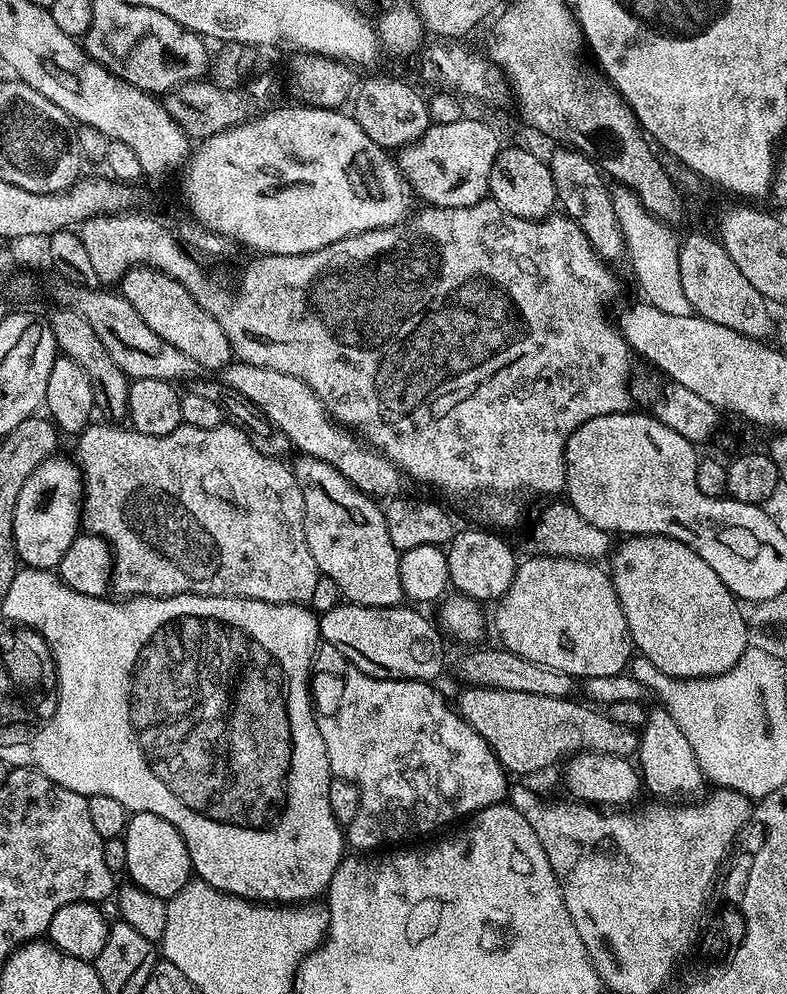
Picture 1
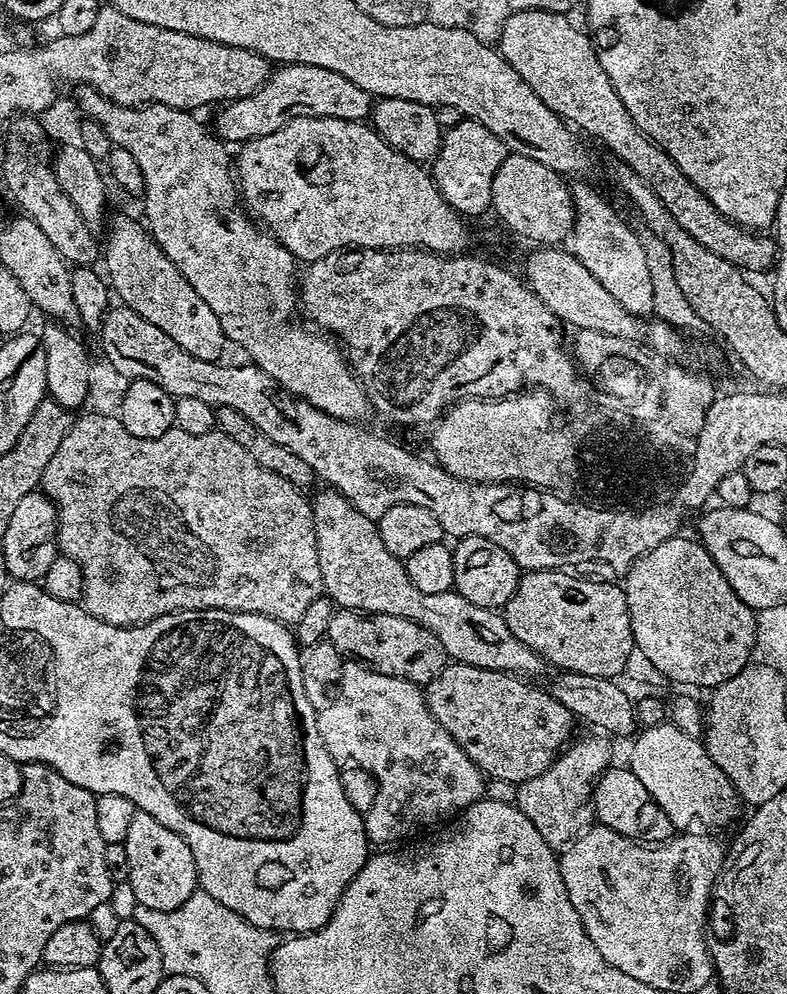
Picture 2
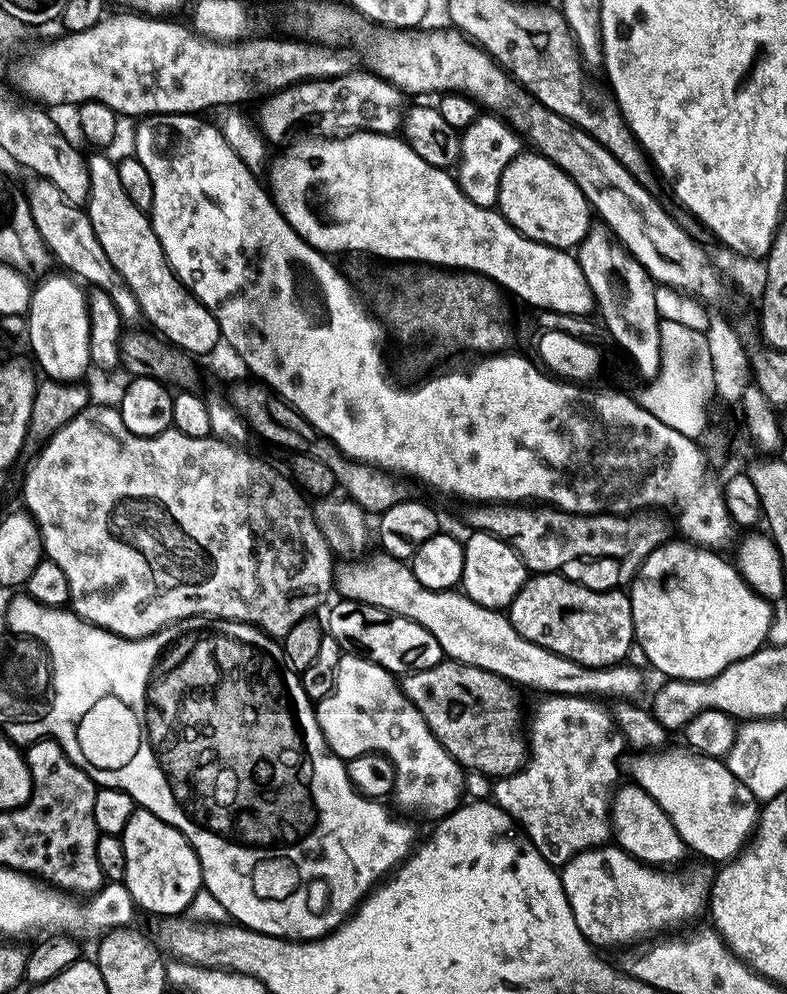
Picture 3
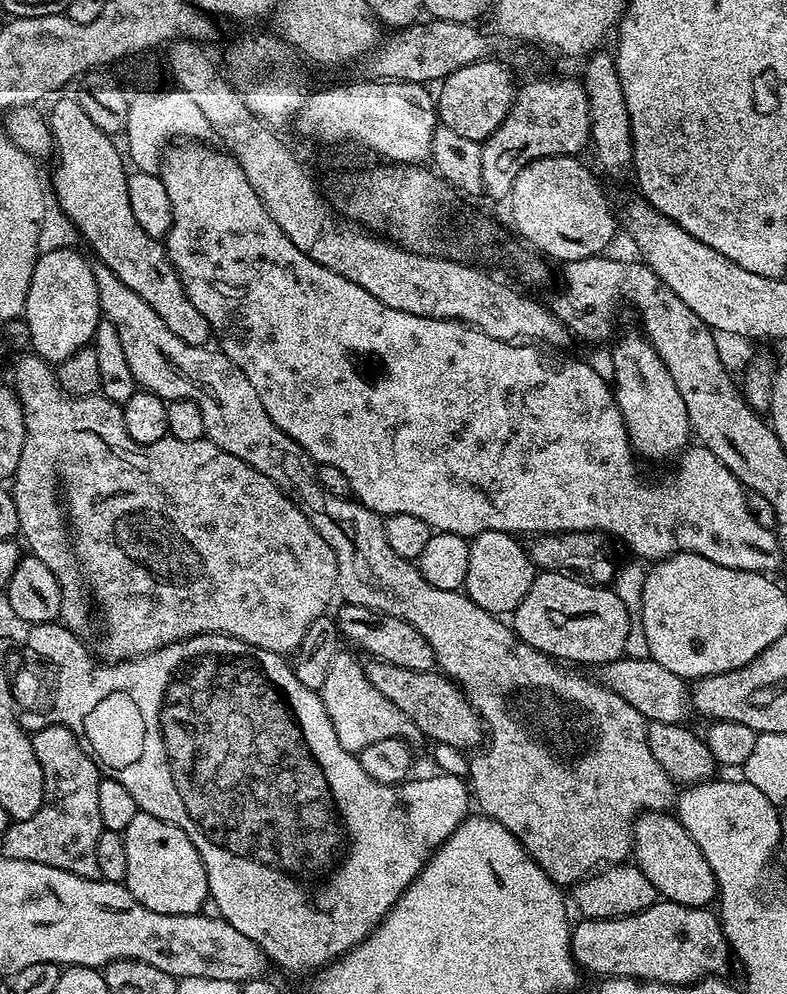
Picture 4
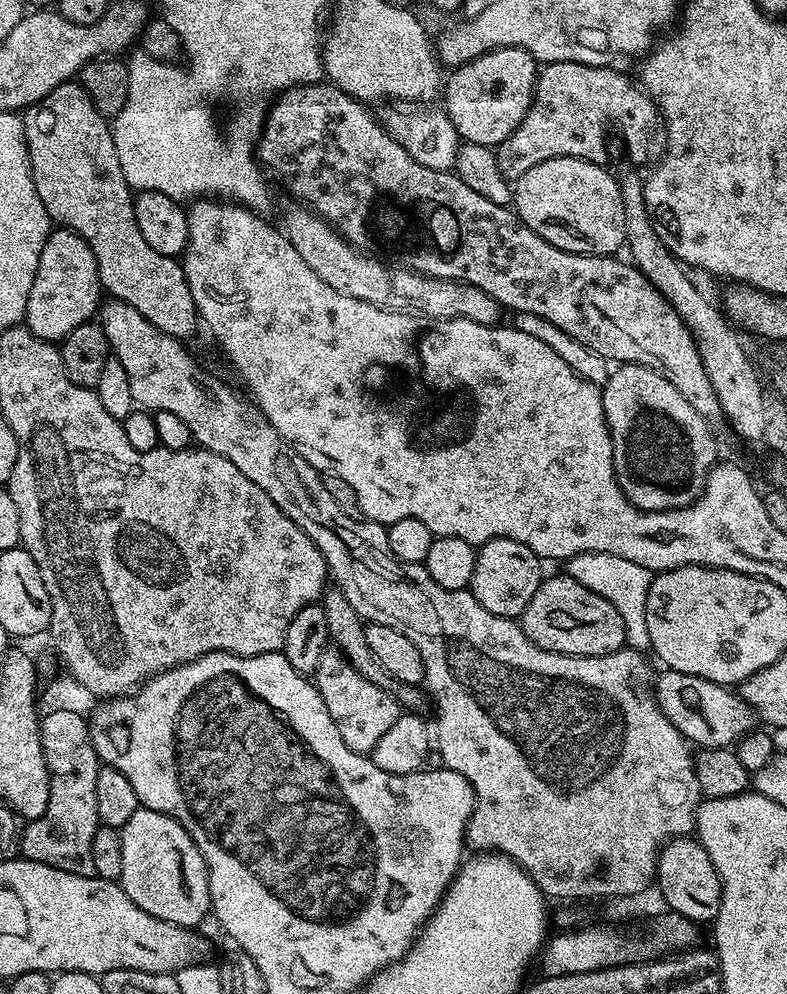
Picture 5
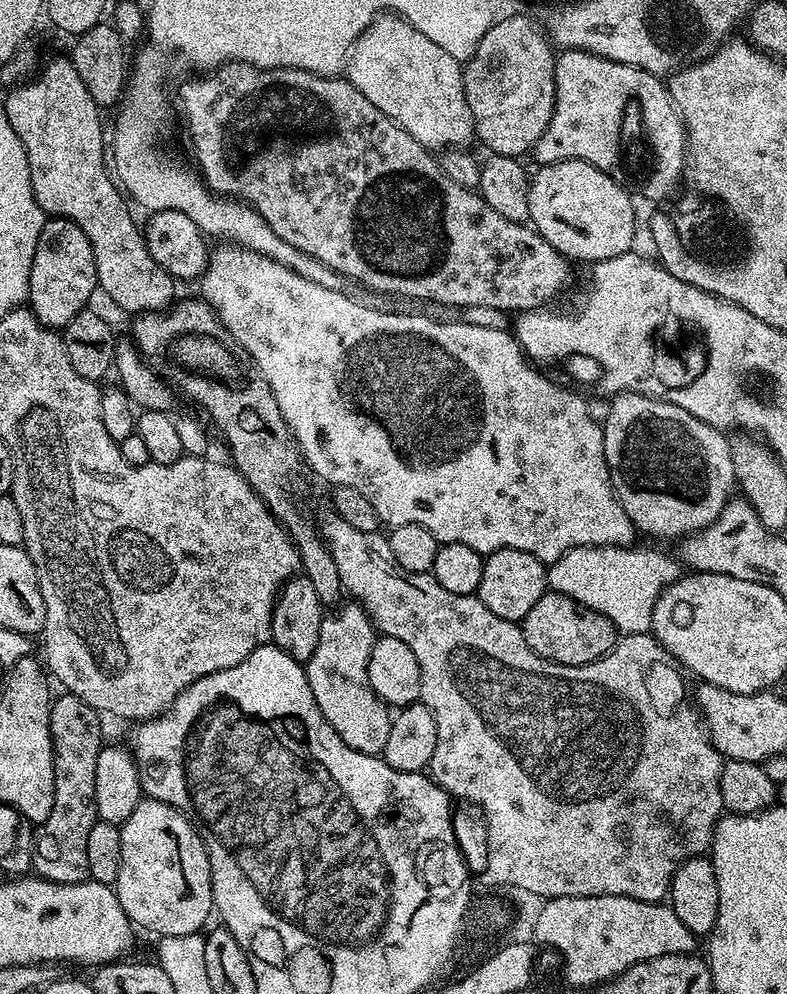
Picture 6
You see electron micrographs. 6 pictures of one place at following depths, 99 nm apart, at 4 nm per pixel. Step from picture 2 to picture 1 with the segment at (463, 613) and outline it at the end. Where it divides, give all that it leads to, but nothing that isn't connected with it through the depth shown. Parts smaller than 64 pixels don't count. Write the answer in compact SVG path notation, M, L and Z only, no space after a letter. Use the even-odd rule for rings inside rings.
M303 454L295 457L294 471L296 481L302 490L304 503L304 533L310 546L310 554L320 567L321 577L333 580L340 587L345 601L350 604L374 606L375 608L395 608L405 599L402 582L398 578L398 562L400 553L396 551L394 542L390 542L390 534L386 530L384 508L373 497L358 490L334 466L322 462L313 456Z

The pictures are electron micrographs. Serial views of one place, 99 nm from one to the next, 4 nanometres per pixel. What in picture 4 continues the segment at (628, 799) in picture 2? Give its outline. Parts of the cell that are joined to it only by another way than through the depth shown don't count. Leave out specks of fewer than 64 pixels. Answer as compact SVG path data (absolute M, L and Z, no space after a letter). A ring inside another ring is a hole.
M646 811L637 816L635 824L632 825L632 852L636 867L642 870L642 874L646 874L646 878L656 887L657 893L663 899L673 900L675 904L691 908L708 908L711 900L713 903L717 899L718 889L714 870L710 870L710 862L706 862L702 850L698 850L698 842L690 838L686 826L682 826L682 822L676 819L671 811Z

